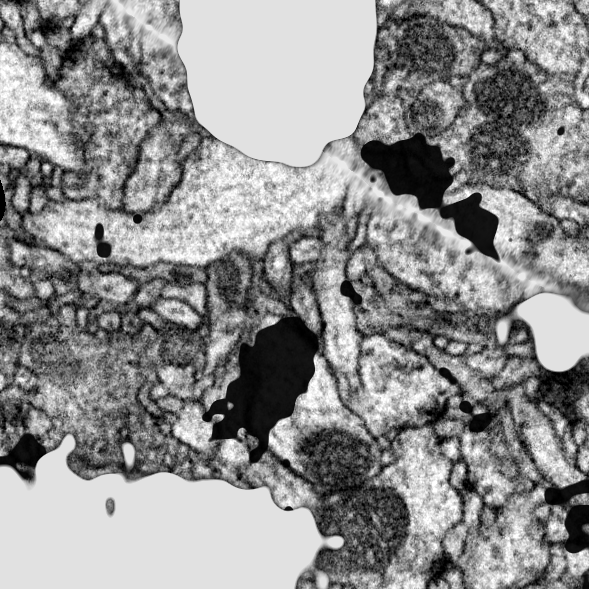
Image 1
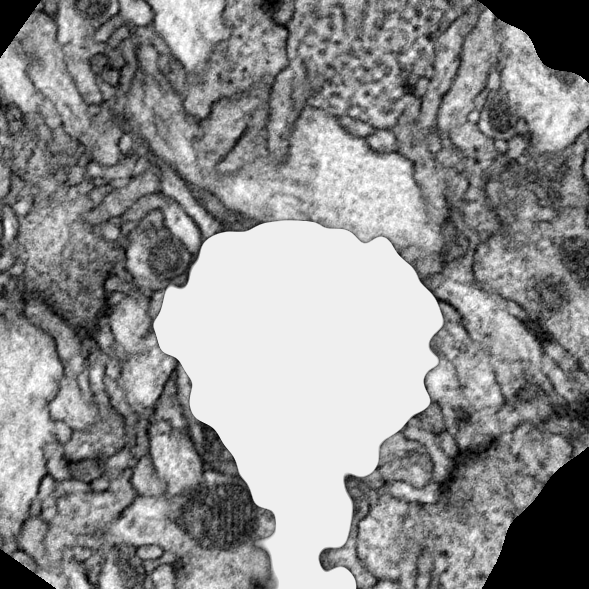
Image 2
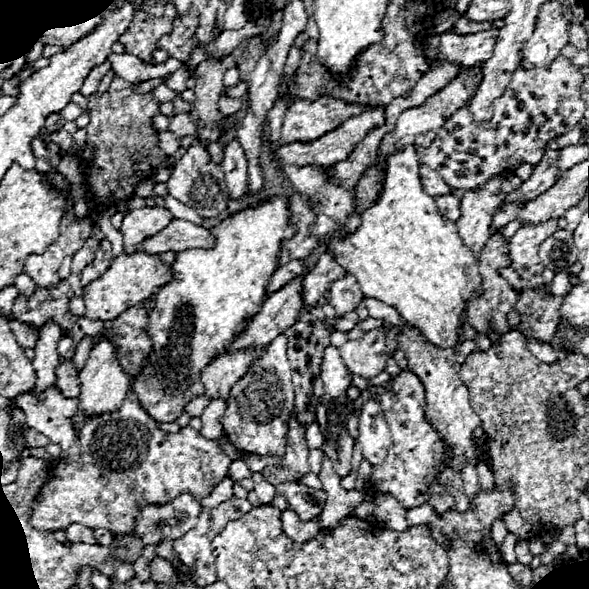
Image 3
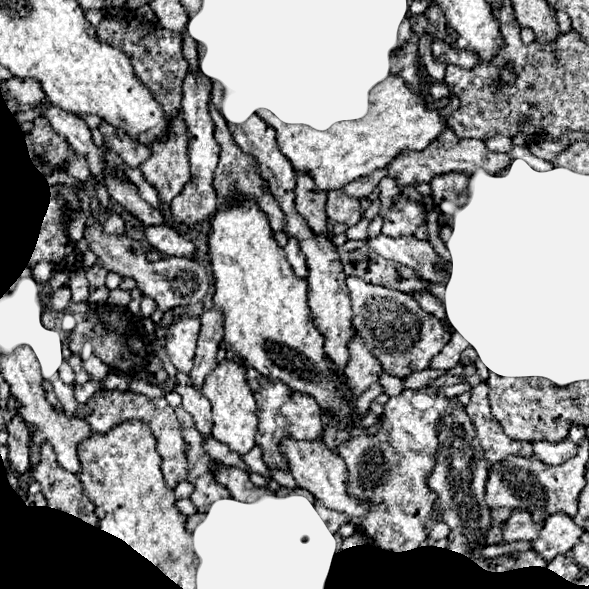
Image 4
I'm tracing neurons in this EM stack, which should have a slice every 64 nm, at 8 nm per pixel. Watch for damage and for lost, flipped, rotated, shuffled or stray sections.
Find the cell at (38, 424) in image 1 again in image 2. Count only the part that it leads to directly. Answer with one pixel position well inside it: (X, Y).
(10, 223)

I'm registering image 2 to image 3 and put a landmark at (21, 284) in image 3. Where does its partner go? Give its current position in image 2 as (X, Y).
(56, 429)

